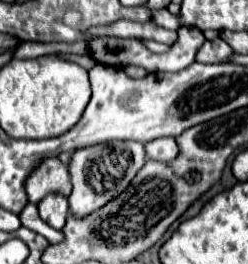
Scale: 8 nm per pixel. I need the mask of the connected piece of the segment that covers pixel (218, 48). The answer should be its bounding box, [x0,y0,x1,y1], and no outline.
[196,39,232,63]

